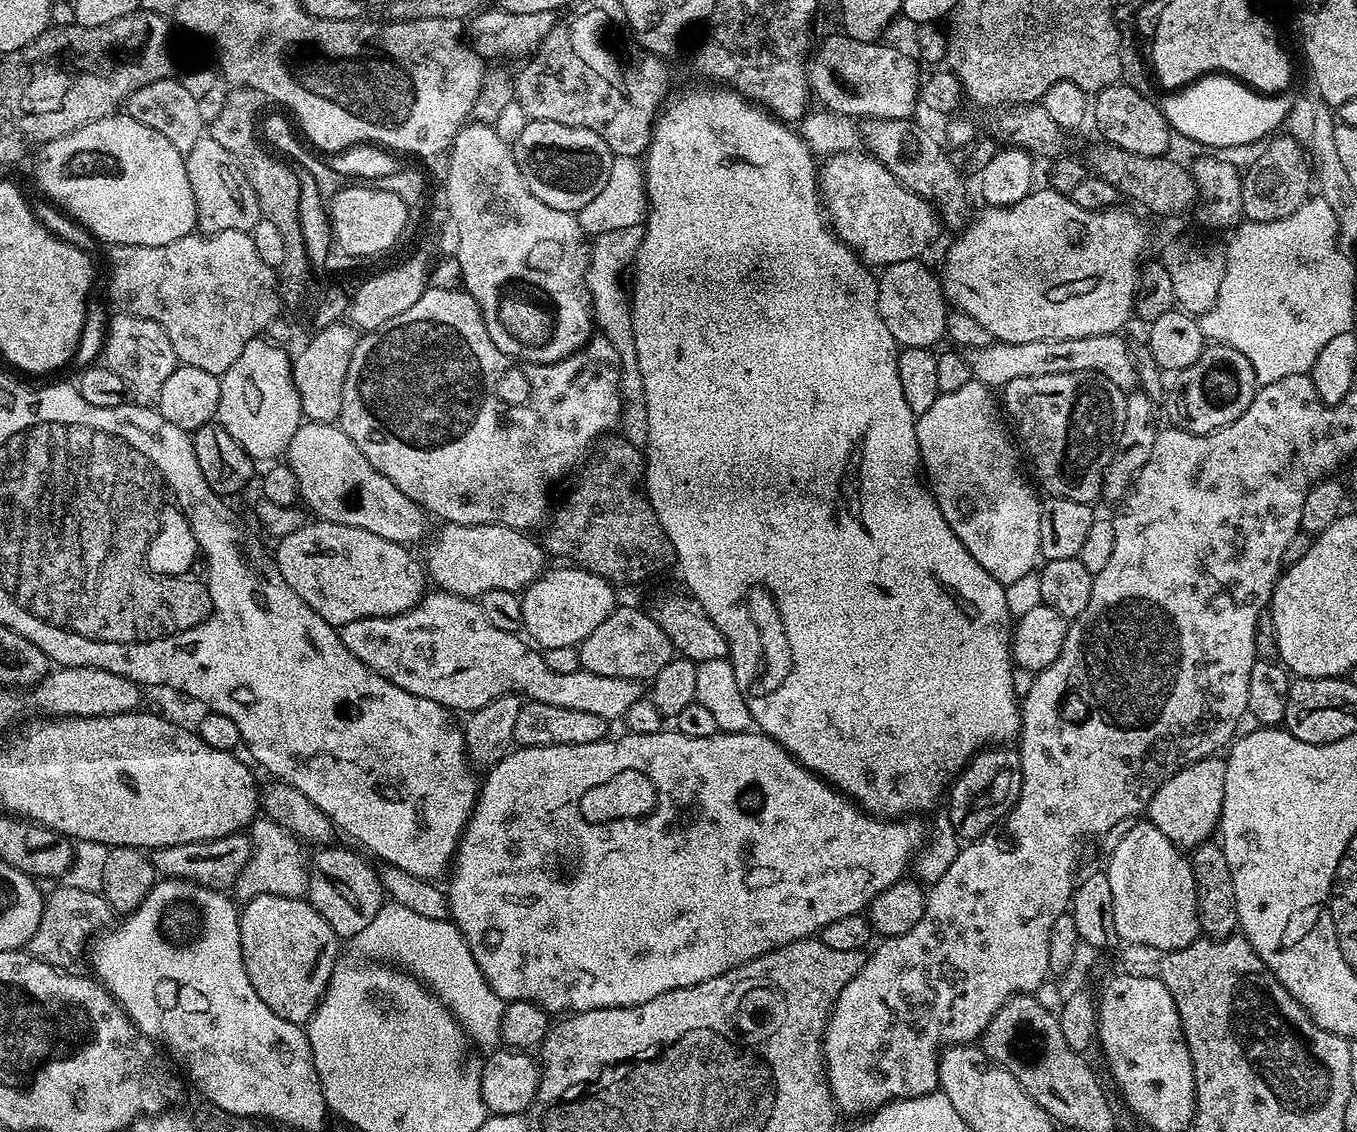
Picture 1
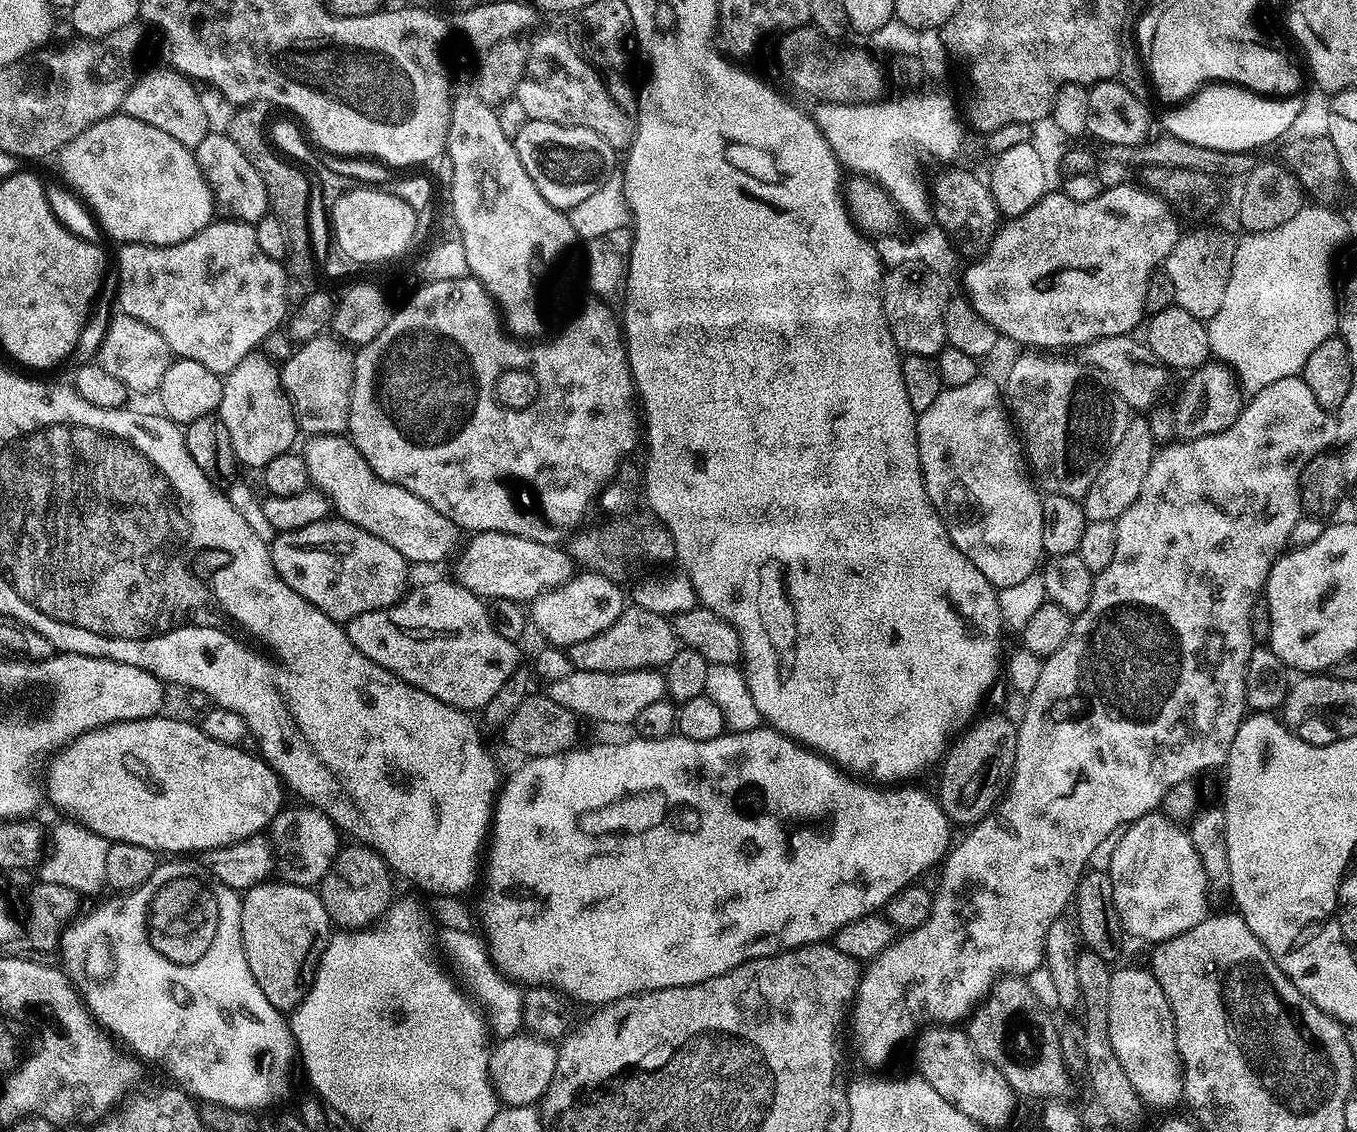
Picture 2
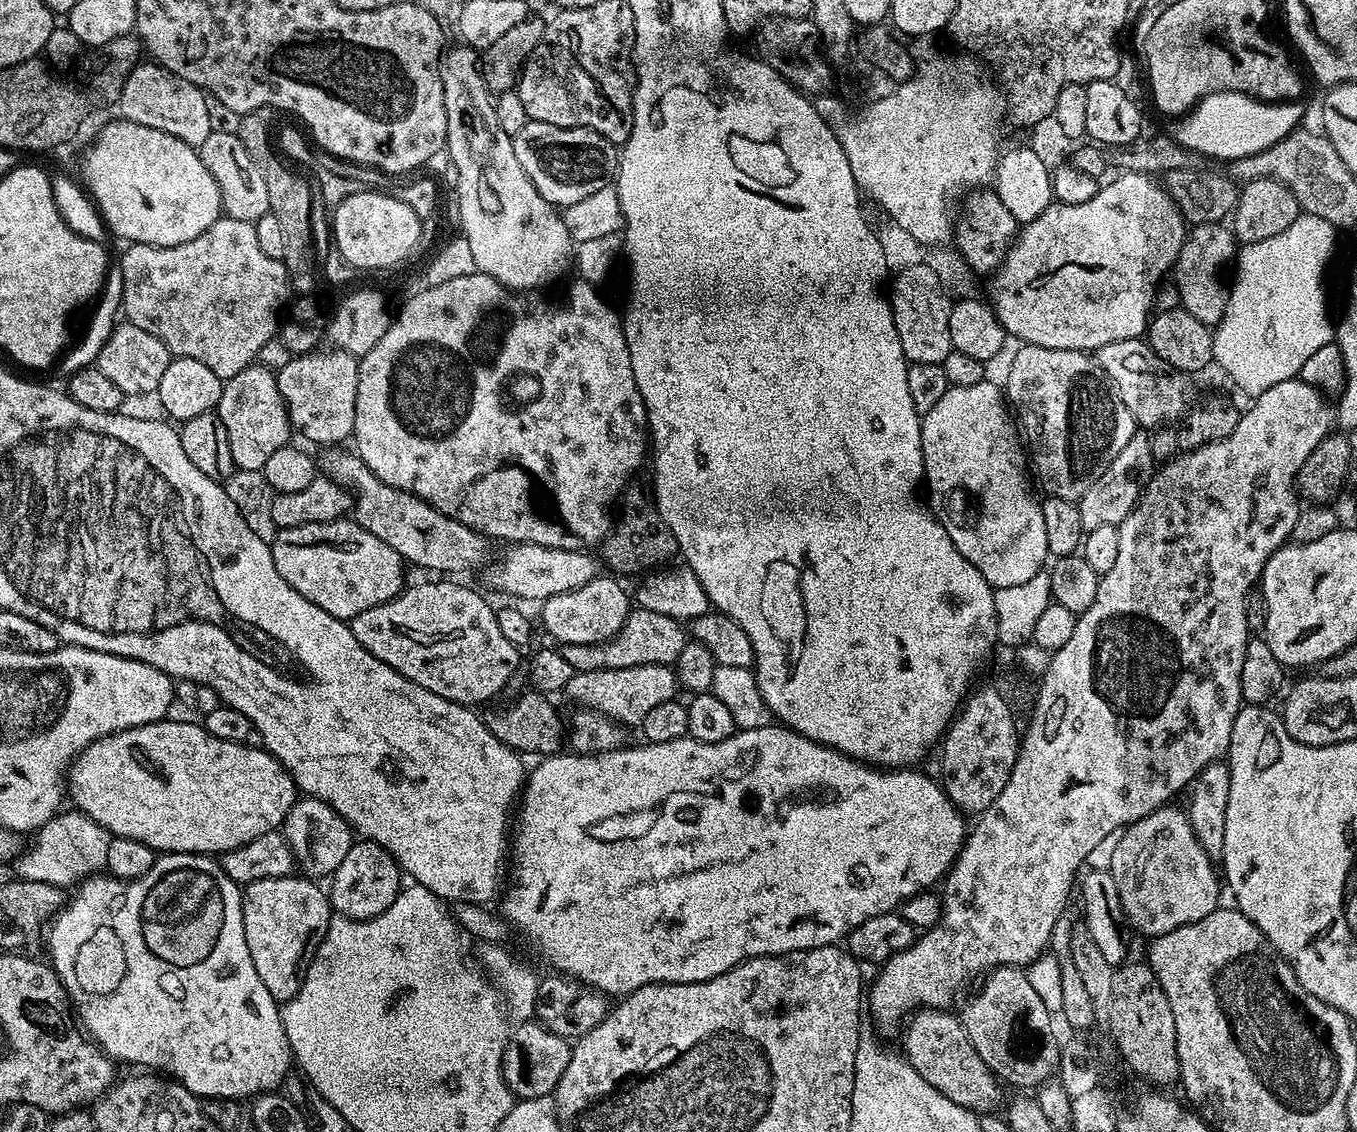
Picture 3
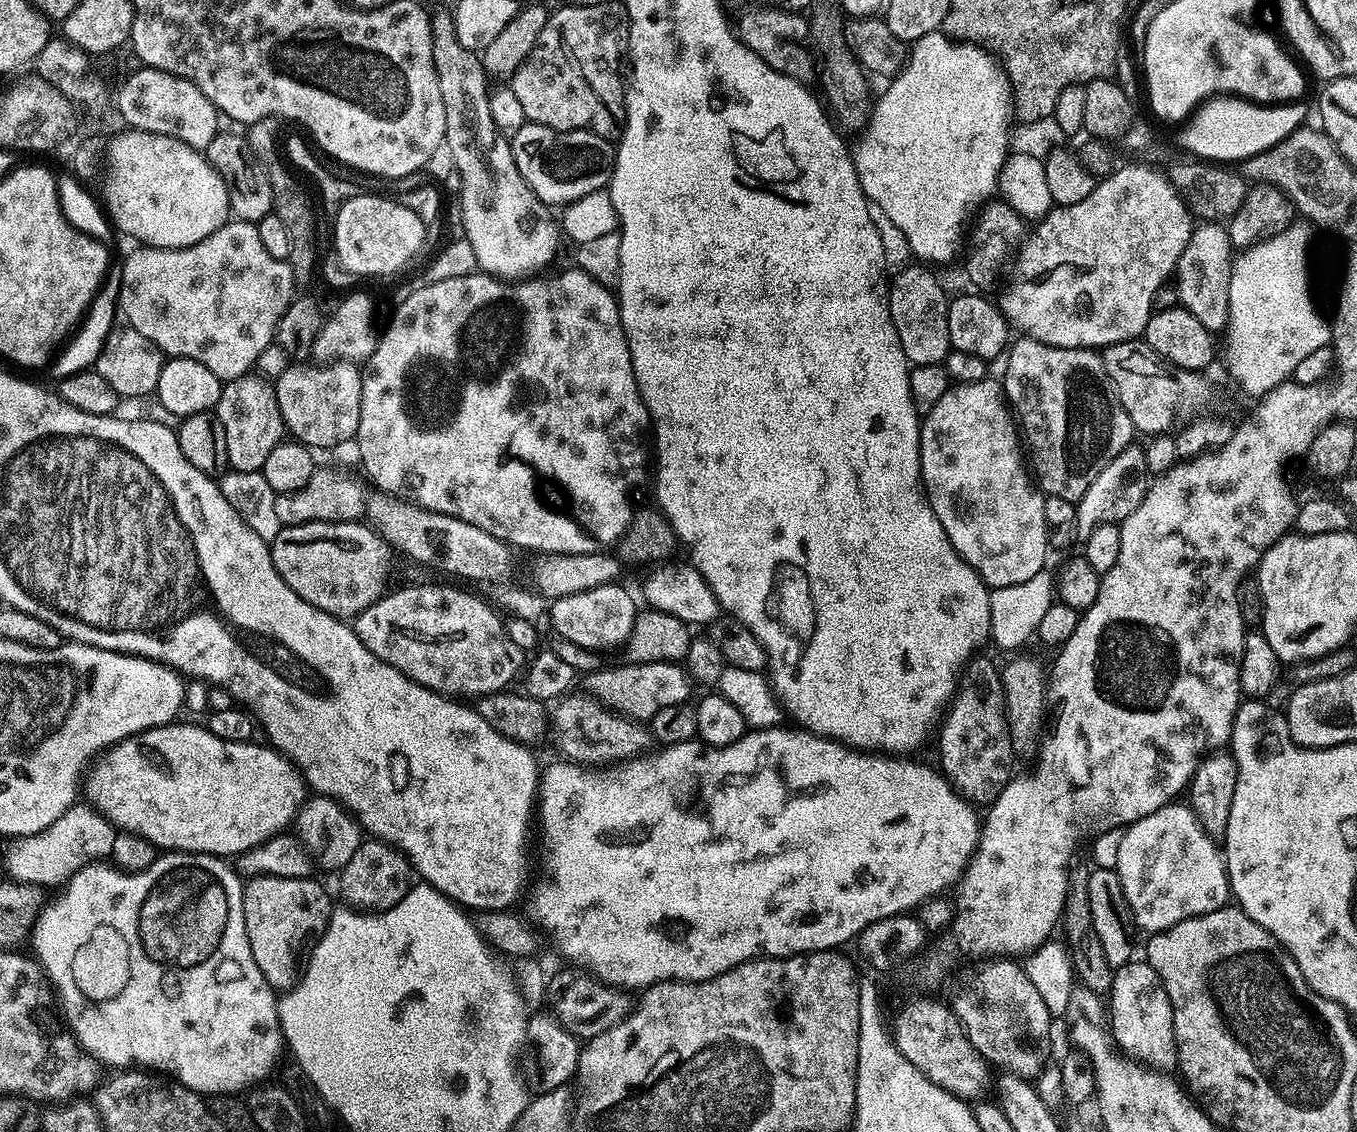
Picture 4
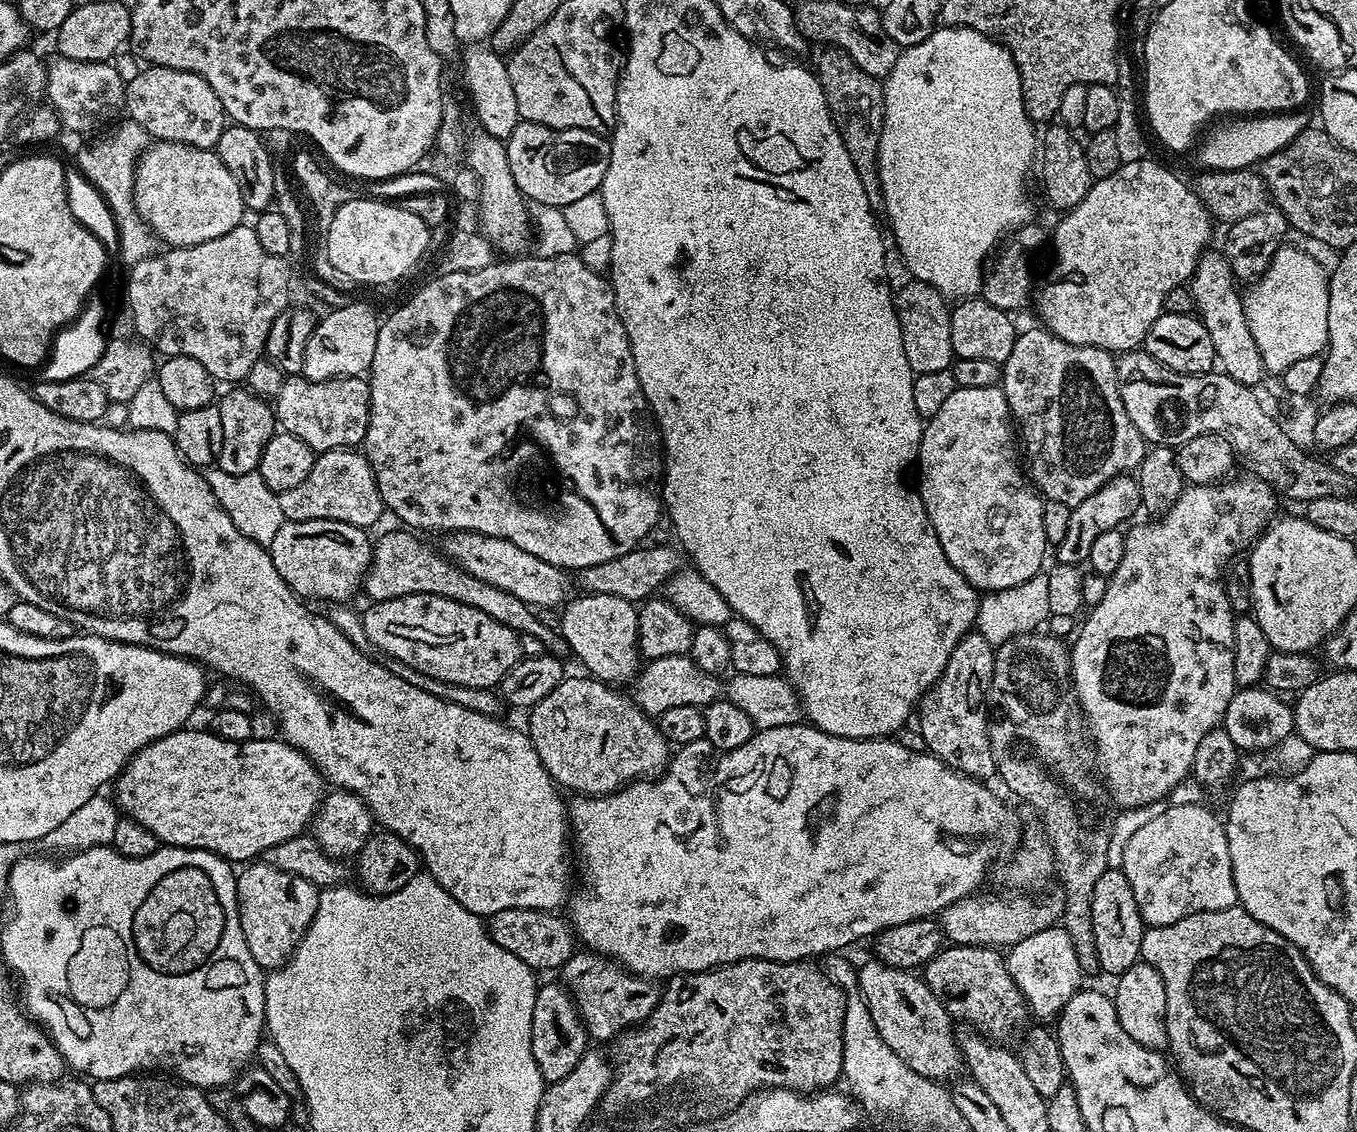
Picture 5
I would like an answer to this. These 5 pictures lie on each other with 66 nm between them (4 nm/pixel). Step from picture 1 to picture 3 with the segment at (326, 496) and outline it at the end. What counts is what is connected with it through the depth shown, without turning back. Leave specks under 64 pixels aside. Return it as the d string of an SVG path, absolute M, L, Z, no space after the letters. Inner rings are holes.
M342 452L338 458L326 457L324 464L322 460L322 470L339 487L354 488L357 493L352 510L355 523L386 542L409 565L452 574L448 572L462 572L485 563L488 544L485 537L464 523L442 514L424 500L382 482L355 453Z

